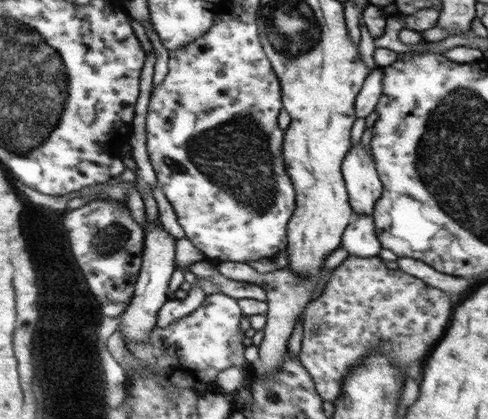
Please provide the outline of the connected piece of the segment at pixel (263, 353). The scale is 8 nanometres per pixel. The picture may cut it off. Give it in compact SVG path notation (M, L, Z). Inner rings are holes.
M339 246L336 250L331 251L326 258L325 263L321 267L318 276L299 276L289 268L278 269L274 272L258 272L254 267L248 263L243 262L216 262L215 265L220 274L238 282L249 282L261 286L267 294L267 303L269 310L267 312L267 322L264 331L263 343L259 346L260 360L264 367L264 373L258 374L265 379L268 375L273 375L282 364L284 364L284 356L288 352L289 339L293 333L295 326L300 320L300 315L310 302L310 296L314 292L318 282L322 280L322 276L326 276L326 272L332 272L340 263L349 256L349 252L343 247Z

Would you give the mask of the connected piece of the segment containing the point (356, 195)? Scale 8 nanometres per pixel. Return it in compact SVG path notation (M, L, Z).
M360 142L352 145L344 157L341 171L355 214L373 216L375 204L383 193L383 184L371 152L364 151Z

